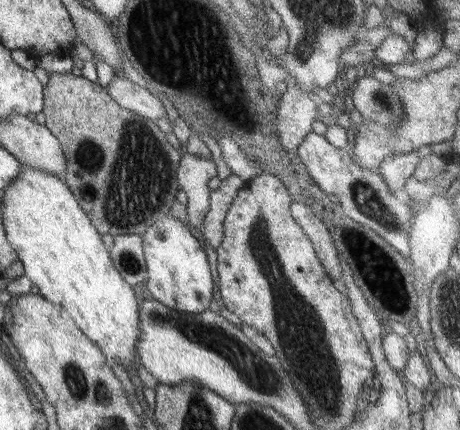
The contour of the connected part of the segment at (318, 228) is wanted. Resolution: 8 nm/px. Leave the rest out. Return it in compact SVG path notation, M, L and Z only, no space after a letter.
M294 201L290 203L289 213L312 243L315 254L326 274L333 282L341 280L338 256L336 256L336 250L330 242L328 230L322 226L322 222L314 216L310 207Z

